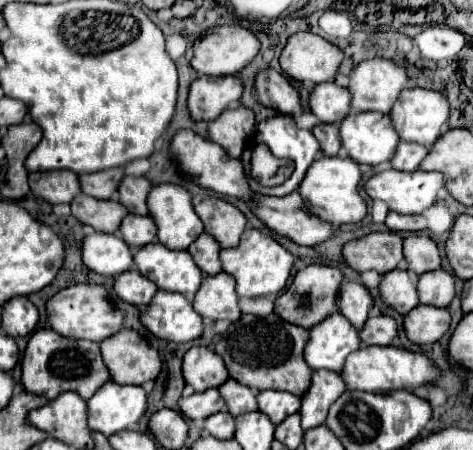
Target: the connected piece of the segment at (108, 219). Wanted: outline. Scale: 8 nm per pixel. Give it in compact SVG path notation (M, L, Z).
M78 194L72 202L72 216L82 224L90 224L98 232L114 234L120 226L120 220L128 214L128 210L116 200L98 200L86 194Z

